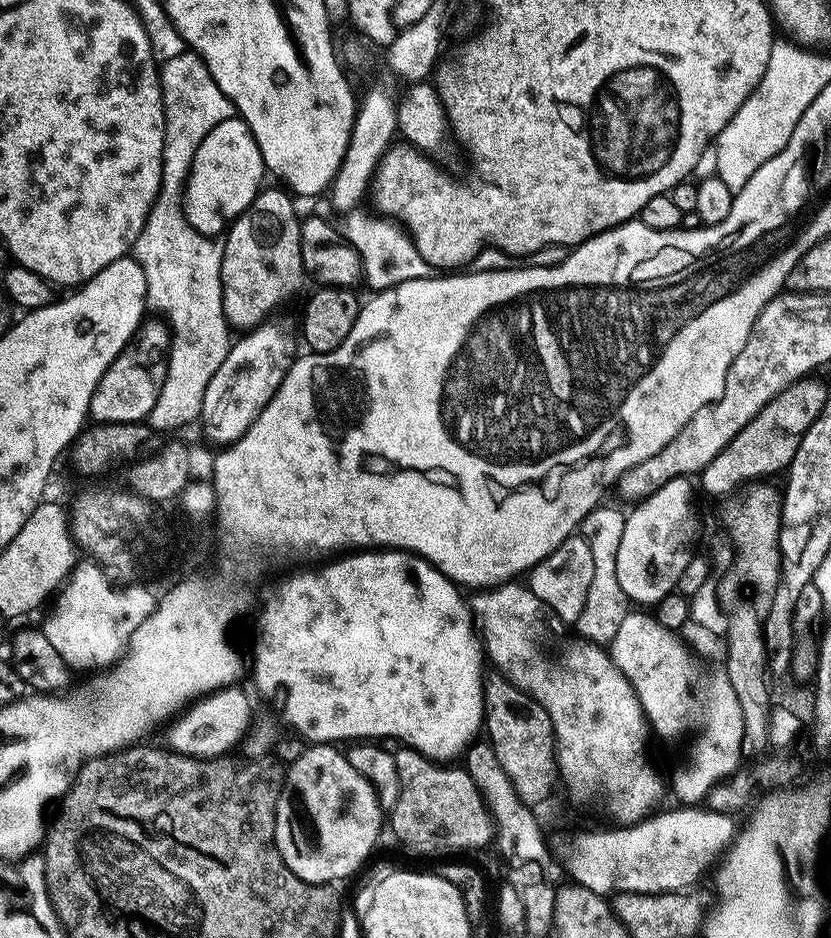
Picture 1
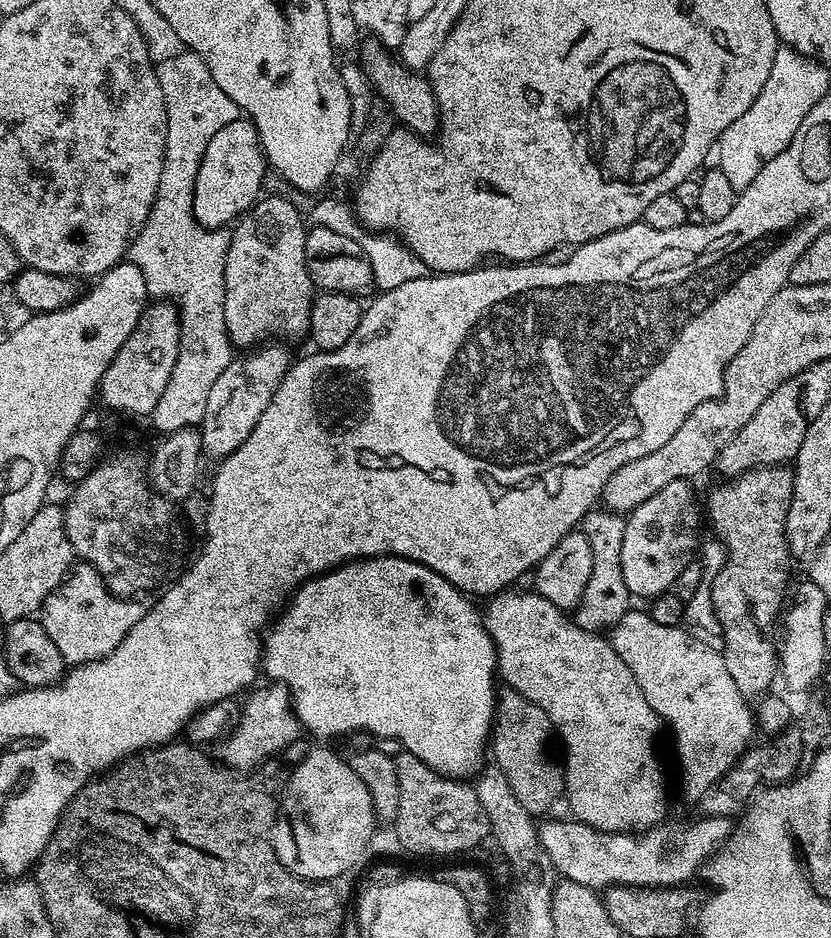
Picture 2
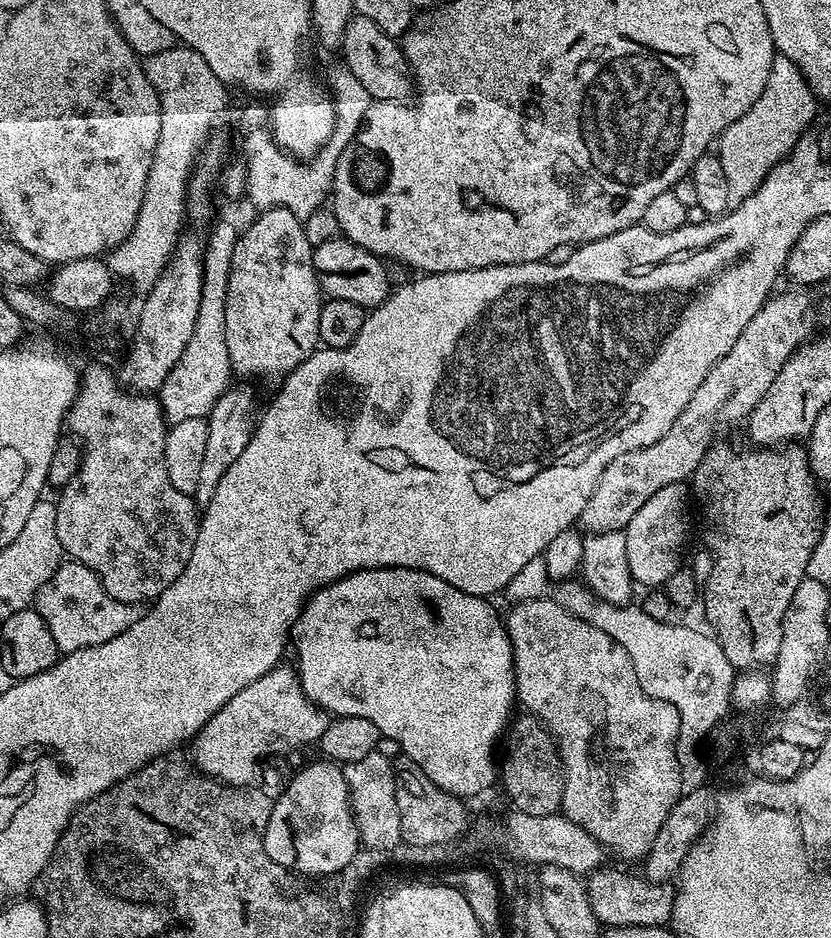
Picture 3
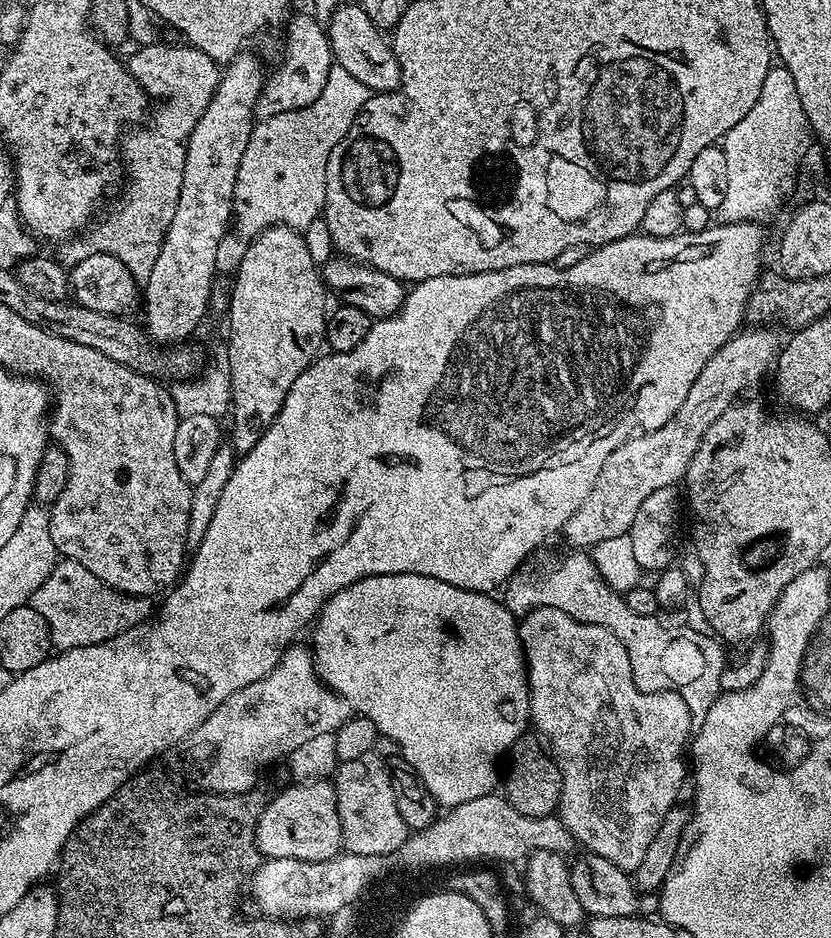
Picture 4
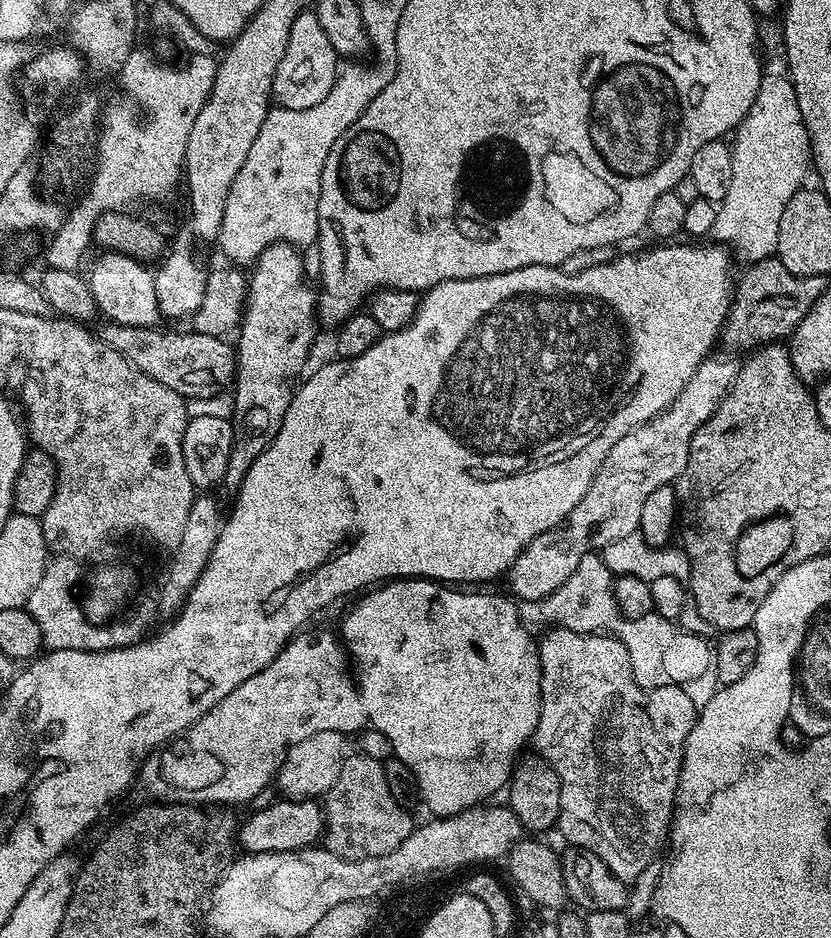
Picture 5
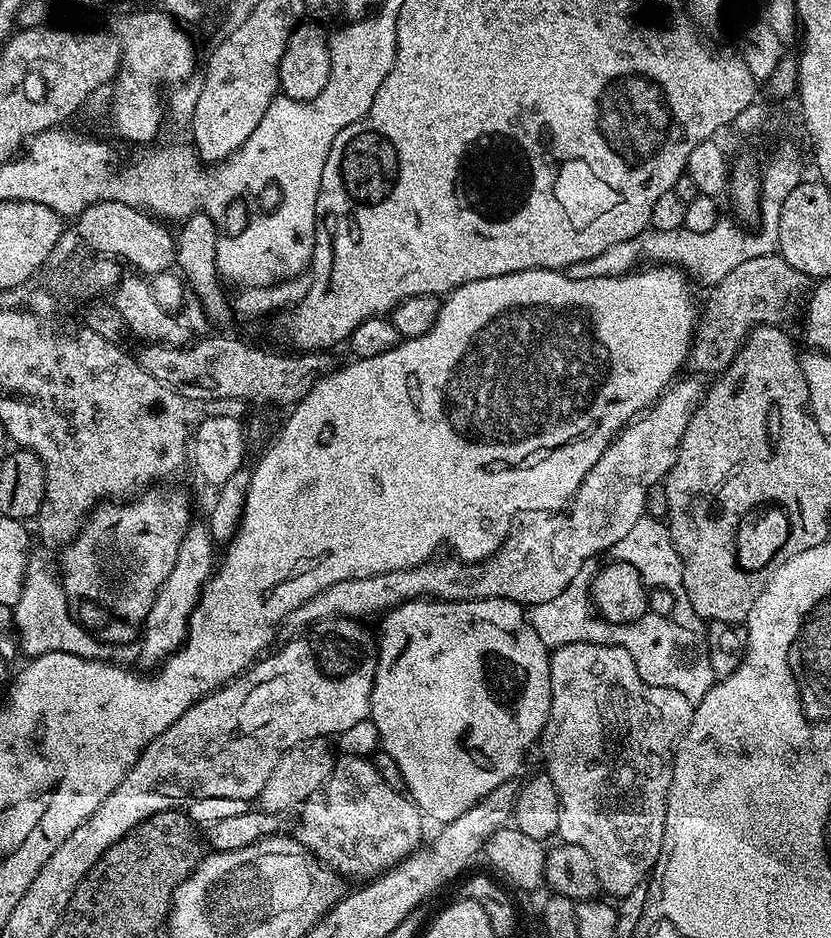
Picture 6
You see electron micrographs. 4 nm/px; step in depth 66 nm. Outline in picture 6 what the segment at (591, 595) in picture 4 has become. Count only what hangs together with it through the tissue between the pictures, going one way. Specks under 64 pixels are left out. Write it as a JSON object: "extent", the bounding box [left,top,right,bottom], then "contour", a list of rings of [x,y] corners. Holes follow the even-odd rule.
{"extent":[527,562,716,701],"contour":[[[589,562],[574,574],[574,582],[558,594],[558,598],[550,598],[550,602],[533,604],[527,609],[528,621],[534,626],[534,634],[542,638],[549,650],[561,648],[564,644],[613,644],[624,648],[634,658],[634,666],[644,682],[650,686],[678,690],[686,694],[690,701],[701,700],[711,690],[716,675],[707,651],[695,639],[693,633],[684,629],[683,623],[675,619],[648,612],[641,620],[632,624],[612,624],[603,616],[594,614],[594,605],[590,595],[592,577],[598,568]]]}

